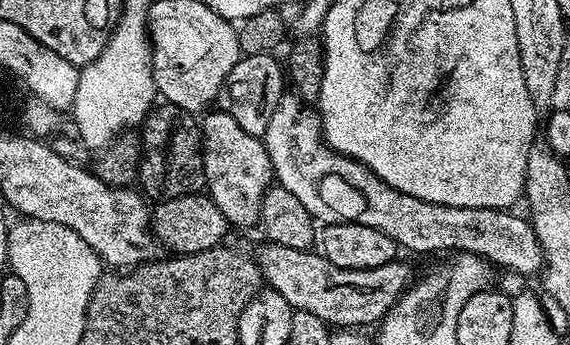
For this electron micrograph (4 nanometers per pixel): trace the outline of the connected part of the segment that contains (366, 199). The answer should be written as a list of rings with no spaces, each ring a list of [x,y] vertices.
[[[283,98],[276,113],[272,113],[272,121],[268,121],[268,129],[264,136],[266,152],[270,164],[274,166],[274,178],[277,186],[288,189],[300,200],[300,205],[308,209],[308,213],[319,224],[327,223],[359,223],[372,229],[380,229],[387,237],[397,243],[399,248],[410,251],[446,251],[457,253],[467,251],[470,255],[478,255],[495,268],[503,267],[506,273],[516,272],[524,277],[537,276],[543,270],[542,246],[536,237],[529,218],[513,215],[513,210],[497,211],[496,209],[460,209],[444,207],[435,203],[420,201],[416,197],[408,197],[396,189],[392,189],[376,173],[369,171],[363,163],[349,159],[346,155],[330,150],[322,133],[322,120],[317,110],[303,105],[297,98]]]

